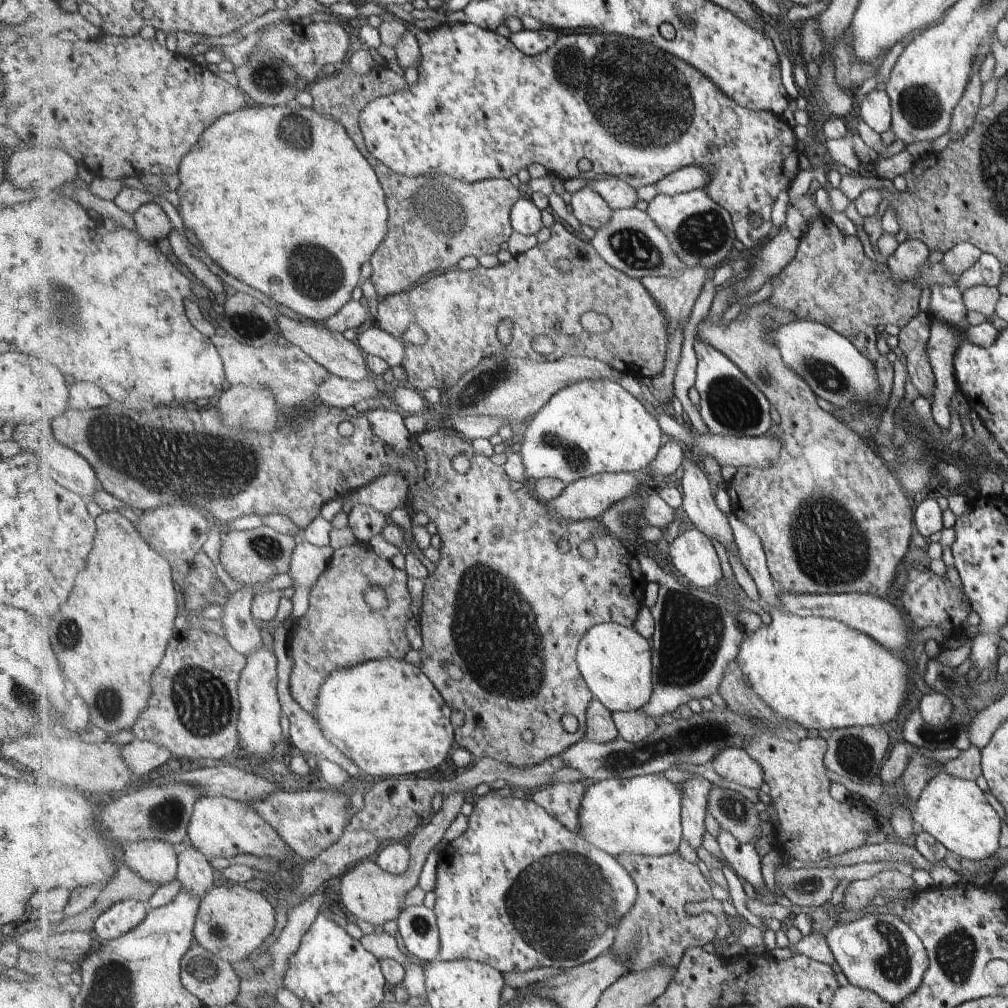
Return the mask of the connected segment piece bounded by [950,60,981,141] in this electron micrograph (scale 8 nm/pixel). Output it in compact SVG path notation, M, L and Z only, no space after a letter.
M973 60L971 77L963 88L963 95L962 98L959 98L958 106L955 106L954 119L951 122L951 141L963 138L965 128L969 128L973 118L975 118L975 112L977 112L977 106L979 106L979 90L981 90L979 64L981 64L979 60Z

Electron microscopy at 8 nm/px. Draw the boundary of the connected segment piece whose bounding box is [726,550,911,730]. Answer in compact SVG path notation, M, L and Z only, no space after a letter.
M726 550L728 563L734 577L744 592L758 607L771 617L771 623L763 626L757 634L745 637L737 662L743 670L743 676L749 686L766 702L768 709L773 708L777 716L783 716L791 722L799 722L807 730L831 730L853 726L881 726L895 718L901 704L906 698L908 685L908 668L905 660L896 658L893 651L889 651L875 638L865 632L851 628L849 624L824 617L801 617L788 612L781 612L775 607L761 601L758 587L751 574L742 562L740 553L735 550Z

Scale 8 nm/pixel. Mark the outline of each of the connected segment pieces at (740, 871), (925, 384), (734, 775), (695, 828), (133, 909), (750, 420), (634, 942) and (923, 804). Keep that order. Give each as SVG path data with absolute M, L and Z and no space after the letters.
M720 829L720 835L717 838L725 863L735 874L754 888L755 893L763 894L767 890L765 880L763 880L763 872L761 872L761 859L754 844L741 843L731 832L725 832Z
M918 312L906 326L899 329L897 343L907 367L909 382L919 396L928 398L934 391L934 376L927 362L925 346L930 335L930 322L926 313Z
M739 747L723 750L713 763L714 770L725 781L749 789L759 789L764 783L765 772L763 766L751 758L751 756Z
M695 775L683 784L683 818L682 839L689 844L695 852L704 847L707 836L707 810L708 801L713 785L705 776Z
M139 900L115 903L96 919L93 932L101 943L119 939L148 918L149 909L148 903Z
M696 336L694 348L698 360L696 390L700 394L701 417L712 434L717 436L761 437L773 430L771 402L749 380L739 366L711 344Z
M679 852L659 857L621 854L618 860L633 876L638 887L638 898L631 908L631 912L623 918L623 922L619 922L617 940L609 951L615 952L619 958L623 958L621 962L629 966L629 971L655 968L657 964L669 964L669 966L678 968L687 948L693 948L693 946L710 948L716 940L717 930L719 930L717 918L711 912L702 912L698 916L691 917L685 914L685 904L713 899L707 878L701 874L701 870L695 863L683 860L683 856Z
M936 772L923 786L911 813L918 831L933 835L947 851L957 854L961 859L987 860L997 852L999 818L973 781Z

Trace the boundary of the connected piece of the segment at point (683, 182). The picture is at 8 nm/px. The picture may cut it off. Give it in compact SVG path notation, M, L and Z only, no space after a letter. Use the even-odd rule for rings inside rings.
M701 166L683 168L668 178L663 178L657 185L658 194L671 196L689 193L698 189L705 189L711 182L711 174Z

